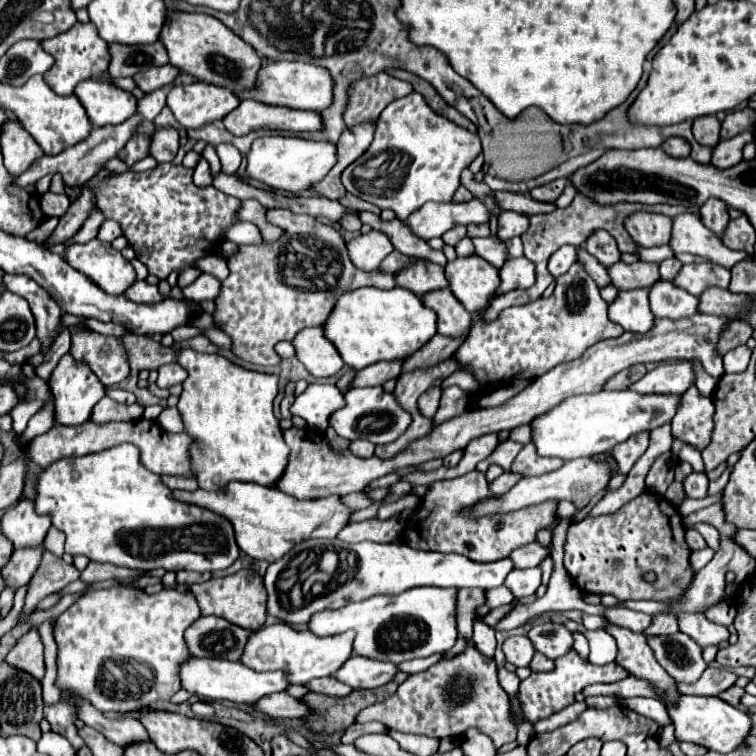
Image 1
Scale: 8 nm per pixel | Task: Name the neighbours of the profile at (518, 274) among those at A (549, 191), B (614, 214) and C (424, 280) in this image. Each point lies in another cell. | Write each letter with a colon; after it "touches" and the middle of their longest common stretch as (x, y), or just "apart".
A: apart
B: touches (529, 286)
C: apart

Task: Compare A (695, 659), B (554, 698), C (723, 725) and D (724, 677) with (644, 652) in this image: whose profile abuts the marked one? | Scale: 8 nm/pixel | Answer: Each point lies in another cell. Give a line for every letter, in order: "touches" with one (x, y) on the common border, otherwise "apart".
A: touches (656, 660)
B: touches (622, 667)
C: touches (675, 702)
D: touches (677, 689)

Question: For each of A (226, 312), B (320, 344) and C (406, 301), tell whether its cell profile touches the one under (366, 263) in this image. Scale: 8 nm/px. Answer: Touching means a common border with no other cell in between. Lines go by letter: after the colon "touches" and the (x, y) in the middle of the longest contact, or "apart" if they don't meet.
A: touches (353, 264)
B: apart
C: apart

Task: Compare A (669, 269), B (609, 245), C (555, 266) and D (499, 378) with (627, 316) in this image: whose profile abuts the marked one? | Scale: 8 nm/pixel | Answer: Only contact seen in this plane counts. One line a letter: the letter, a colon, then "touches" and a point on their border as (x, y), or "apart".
A: apart
B: apart
C: apart
D: touches (613, 320)

